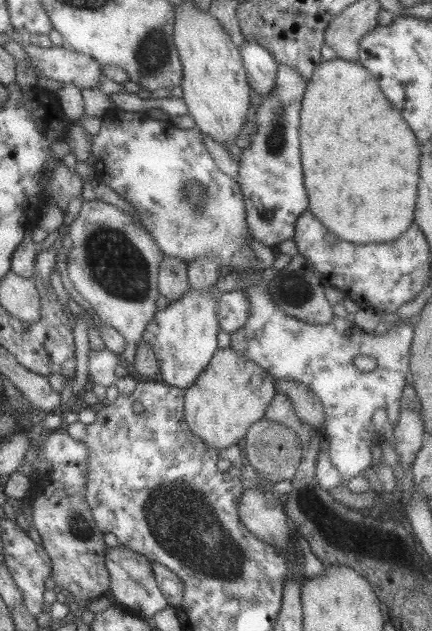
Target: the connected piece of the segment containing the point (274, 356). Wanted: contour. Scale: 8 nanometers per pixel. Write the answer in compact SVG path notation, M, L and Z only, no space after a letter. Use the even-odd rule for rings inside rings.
M266 283L250 284L243 290L250 313L246 318L246 323L230 334L229 349L244 355L244 358L254 362L258 367L268 373L274 381L294 380L309 387L320 400L324 408L324 421L320 426L320 434L324 440L324 448L329 455L331 464L337 469L343 481L348 481L351 477L360 475L365 468L370 467L370 446L378 444L378 436L374 432L370 417L376 409L385 409L387 419L391 425L395 424L399 418L399 403L403 387L406 383L408 373L409 350L412 345L413 327L410 323L396 323L386 334L378 336L374 332L361 331L354 323L348 319L333 316L326 324L310 324L300 321L298 318L286 315L272 303L268 297ZM357 355L368 355L376 359L376 368L373 371L364 373L355 369L352 362Z

